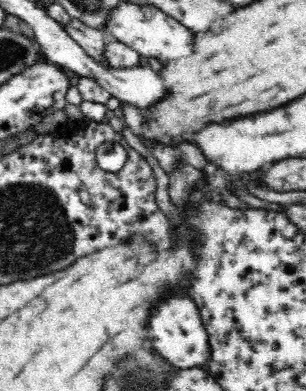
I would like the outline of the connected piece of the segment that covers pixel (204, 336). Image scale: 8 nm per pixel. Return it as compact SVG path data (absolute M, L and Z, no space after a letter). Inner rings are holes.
M176 294L176 298L170 298L168 302L164 302L152 318L154 320L152 320L149 343L166 359L168 364L182 370L202 369L208 371L213 356L210 337L192 299Z

